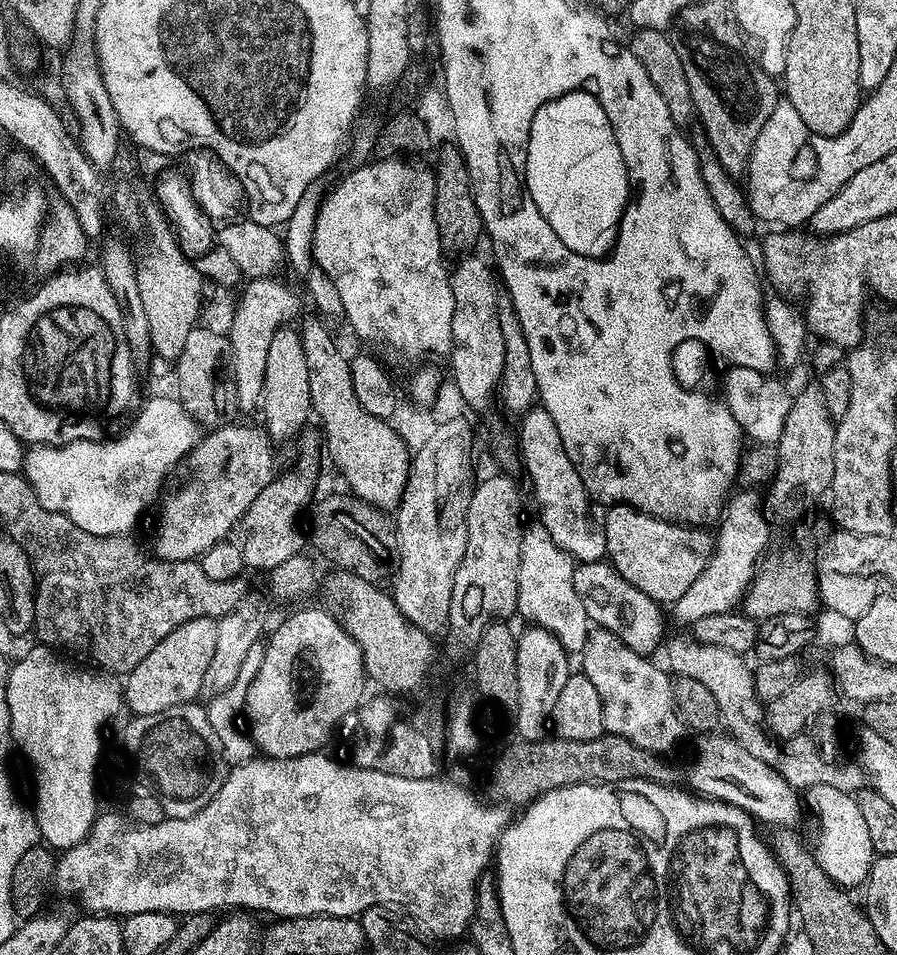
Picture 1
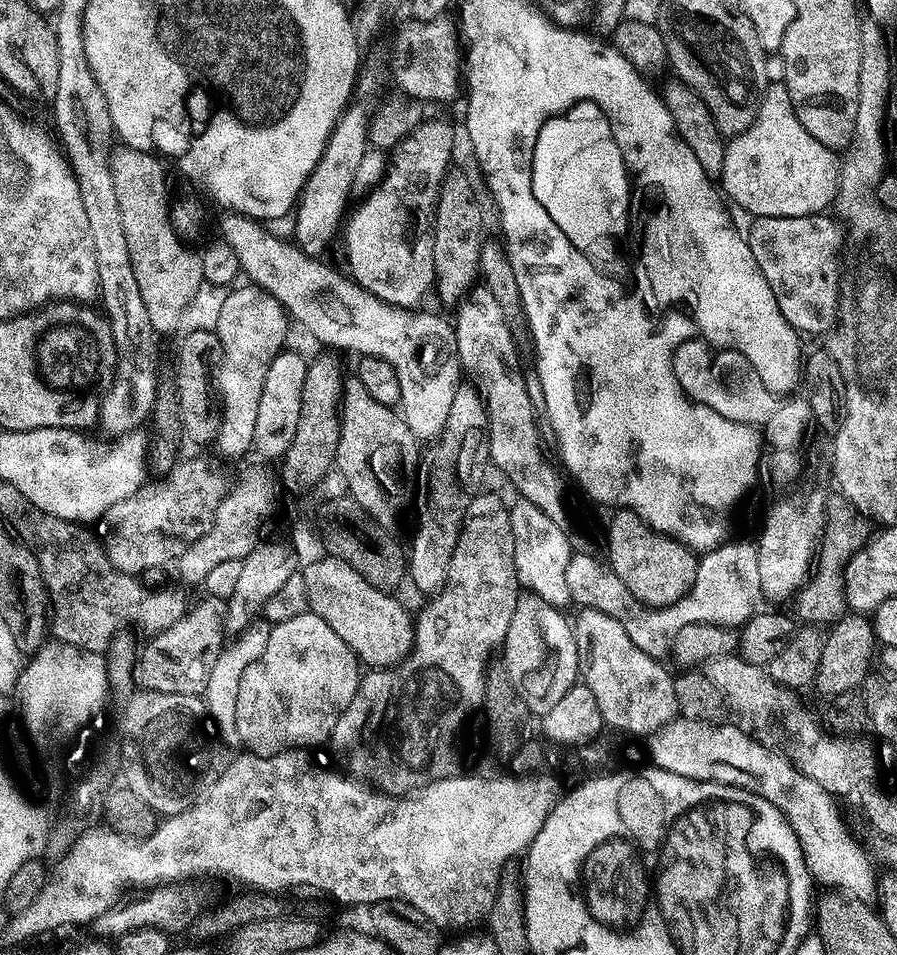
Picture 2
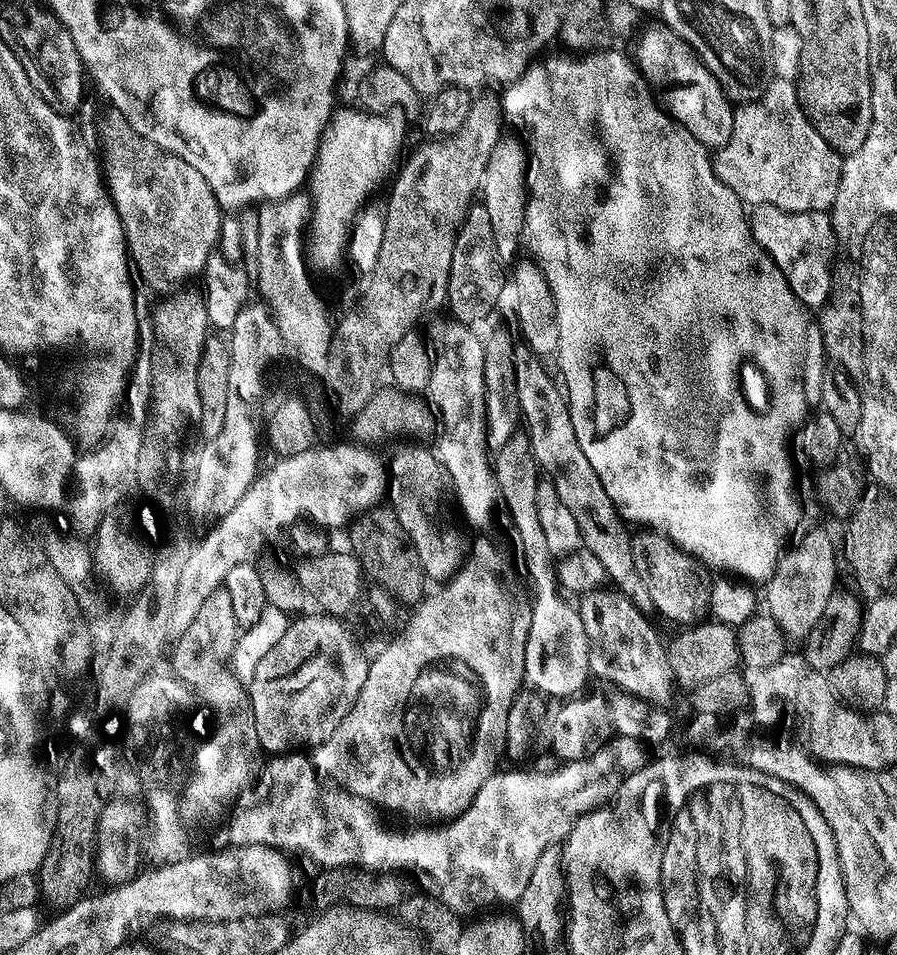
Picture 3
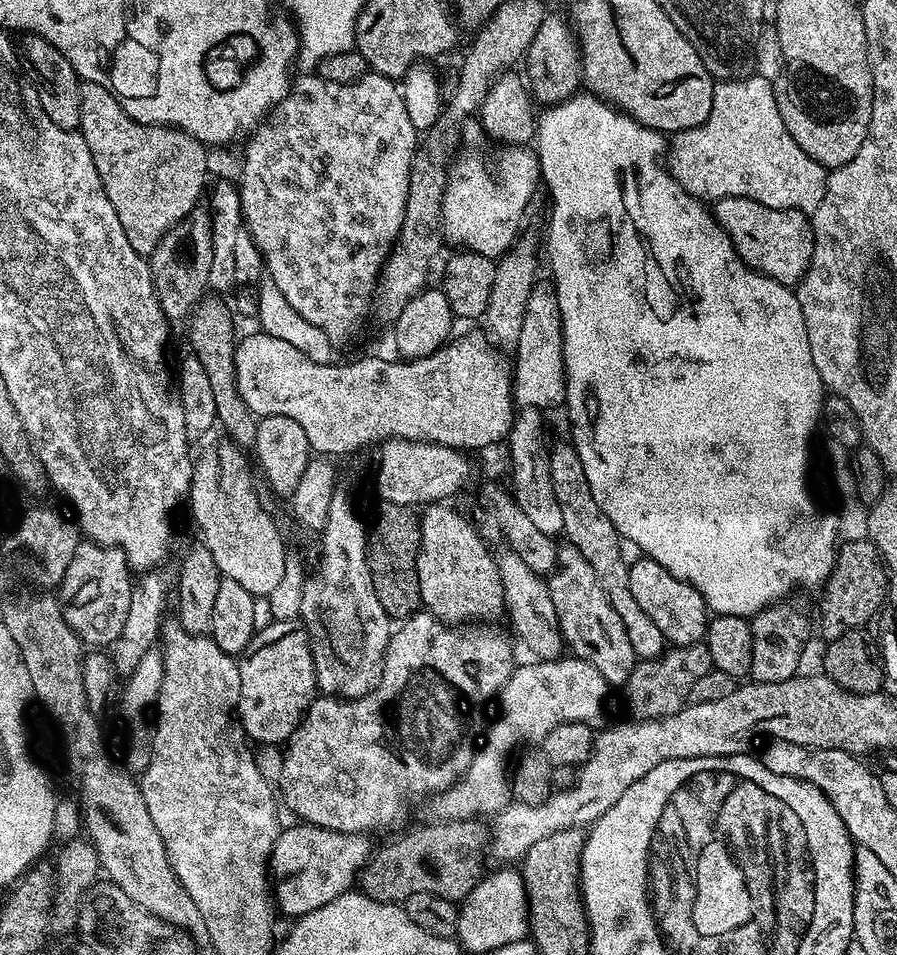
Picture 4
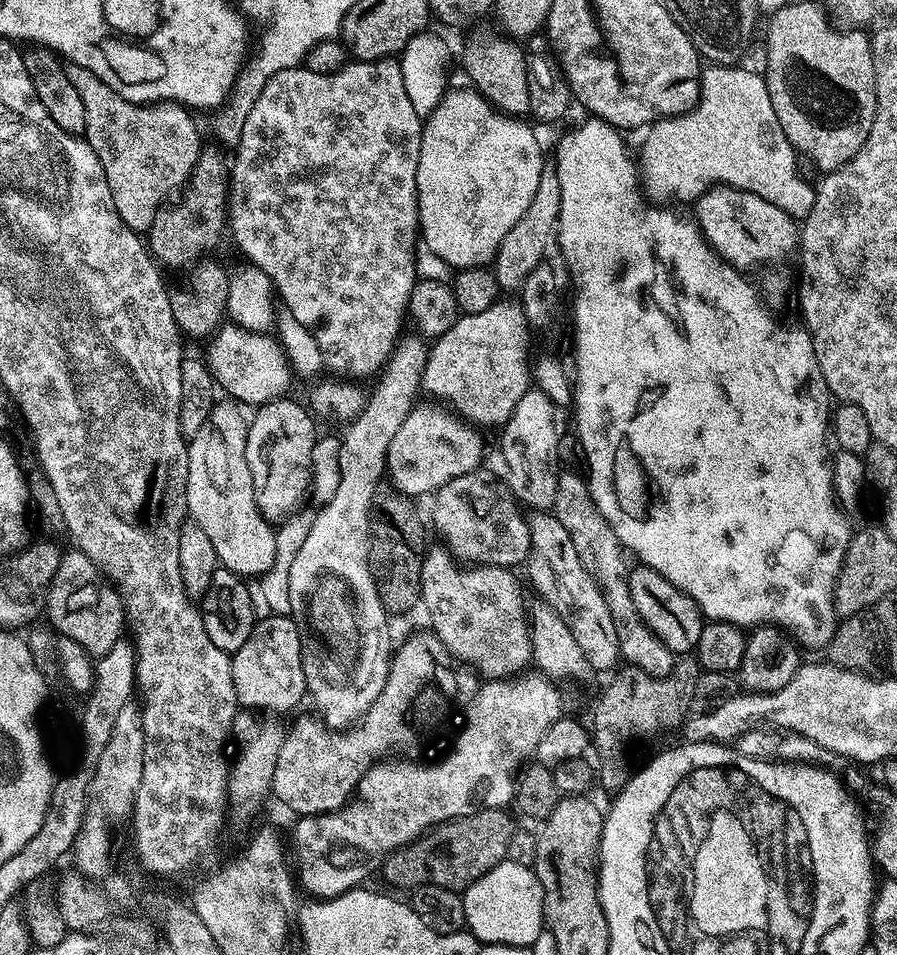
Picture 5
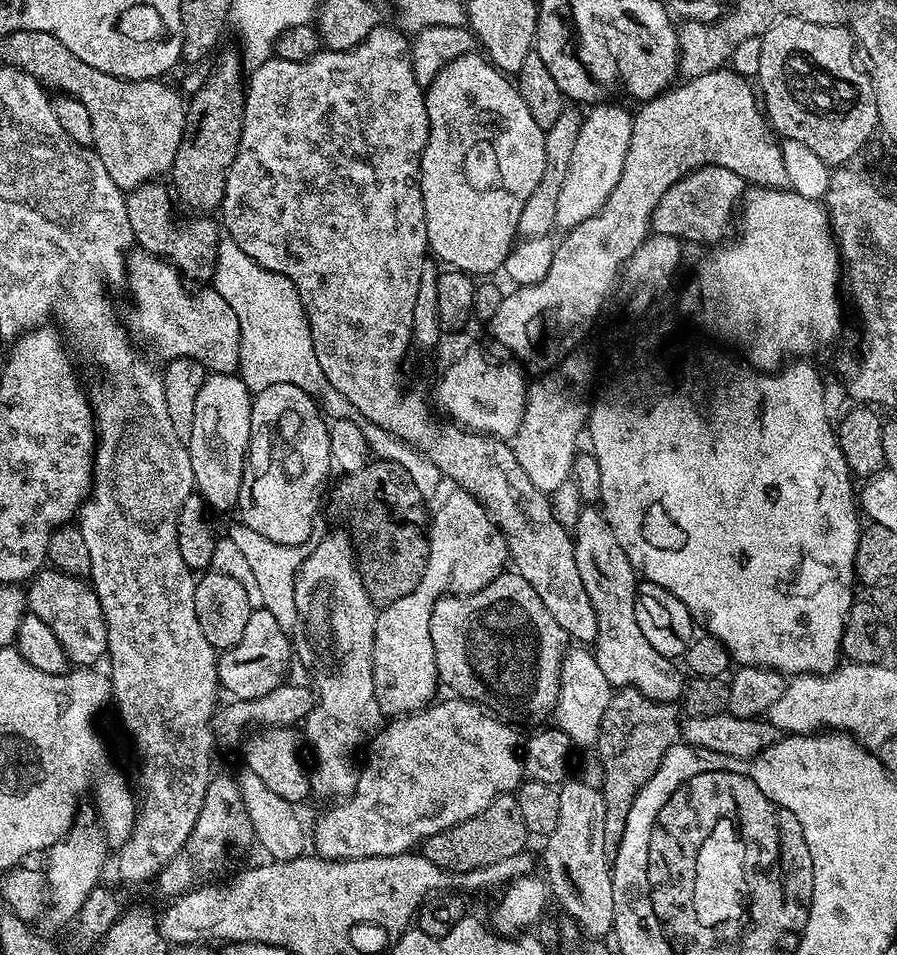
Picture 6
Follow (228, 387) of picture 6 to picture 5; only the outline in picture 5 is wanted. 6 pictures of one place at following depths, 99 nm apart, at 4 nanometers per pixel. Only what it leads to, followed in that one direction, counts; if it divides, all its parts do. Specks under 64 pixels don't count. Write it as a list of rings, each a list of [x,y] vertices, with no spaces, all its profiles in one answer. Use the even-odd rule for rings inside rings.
[[[233,400],[217,401],[202,433],[189,439],[187,454],[187,515],[210,539],[219,563],[242,578],[268,572],[277,550],[273,525],[260,515],[253,475],[246,460],[248,418]]]

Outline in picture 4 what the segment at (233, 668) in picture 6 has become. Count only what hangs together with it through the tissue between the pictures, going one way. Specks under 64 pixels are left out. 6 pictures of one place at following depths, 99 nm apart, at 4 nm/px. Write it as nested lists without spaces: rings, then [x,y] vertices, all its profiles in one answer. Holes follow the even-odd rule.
[[[273,620],[263,630],[253,635],[252,641],[239,657],[240,665],[240,703],[238,705],[238,724],[252,740],[260,744],[283,745],[292,731],[304,719],[304,713],[318,695],[314,662],[307,630],[300,620]]]

